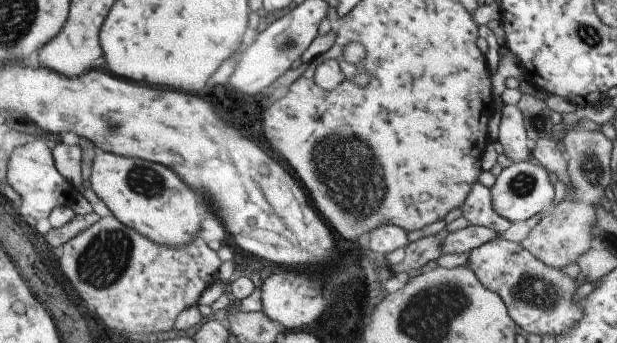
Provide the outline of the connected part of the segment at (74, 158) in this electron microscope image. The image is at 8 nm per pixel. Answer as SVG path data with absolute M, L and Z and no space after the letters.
M61 140L52 144L56 168L61 171L62 176L69 180L78 190L86 190L85 178L83 177L84 150L80 145L70 145Z

